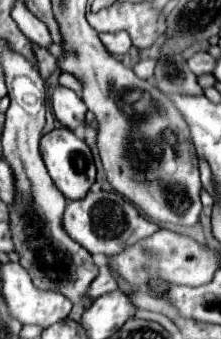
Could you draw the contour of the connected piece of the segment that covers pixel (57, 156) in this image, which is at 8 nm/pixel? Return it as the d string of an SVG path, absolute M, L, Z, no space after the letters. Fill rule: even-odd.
M55 128L49 134L45 134L39 142L39 150L41 156L45 152L45 166L49 176L53 178L55 186L63 192L63 196L67 200L79 200L85 198L85 194L89 192L91 184L95 182L95 164L93 164L93 156L89 146L79 140L71 130L67 128Z

